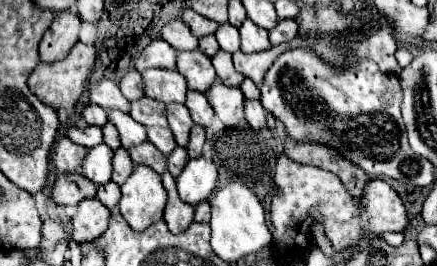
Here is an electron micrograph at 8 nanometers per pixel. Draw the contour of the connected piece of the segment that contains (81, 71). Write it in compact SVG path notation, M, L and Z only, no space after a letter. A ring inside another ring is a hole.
M77 44L69 56L61 62L53 62L53 64L39 64L37 70L33 70L33 74L29 76L29 88L31 92L45 104L53 106L55 110L65 110L69 116L73 114L73 108L79 100L79 96L83 94L85 82L89 78L91 68L95 66L95 48L93 46L85 46L85 44Z

